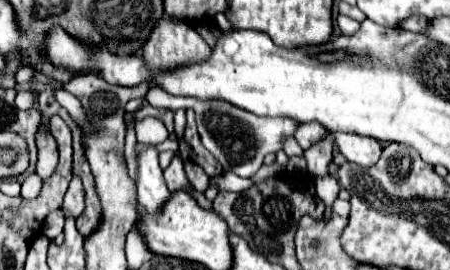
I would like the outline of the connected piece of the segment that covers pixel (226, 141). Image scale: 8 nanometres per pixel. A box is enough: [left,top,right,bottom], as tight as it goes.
[145,86,299,177]

